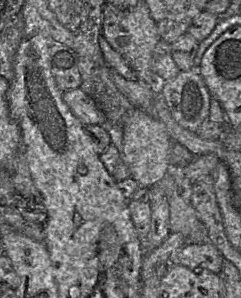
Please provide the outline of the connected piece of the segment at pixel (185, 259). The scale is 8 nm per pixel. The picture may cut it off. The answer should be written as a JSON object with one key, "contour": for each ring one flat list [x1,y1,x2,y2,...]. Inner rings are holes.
{"contour":[[211,242,185,244,172,253,170,264,207,269,215,274,220,274,224,258]]}

